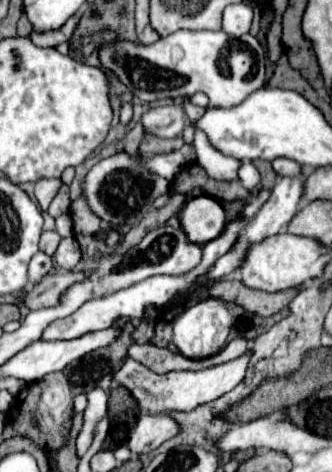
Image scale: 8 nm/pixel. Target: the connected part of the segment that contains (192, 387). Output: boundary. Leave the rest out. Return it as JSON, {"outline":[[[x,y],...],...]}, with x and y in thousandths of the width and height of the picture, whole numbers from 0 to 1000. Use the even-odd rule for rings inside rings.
{"outline":[[[747,739],[729,756],[608,782],[608,786],[518,786],[518,790],[458,790],[440,773],[422,773],[404,761],[380,761],[367,782],[343,794],[343,803],[392,824],[404,845],[416,850],[422,867],[446,867],[452,875],[518,875],[518,871],[578,871],[608,854],[645,850],[675,833],[699,828],[741,794],[747,756],[759,756],[759,739]]]}

